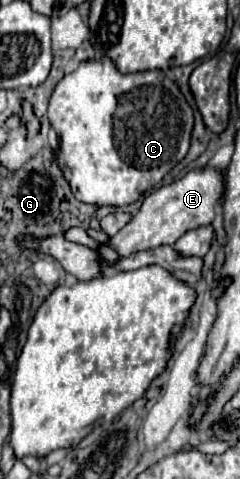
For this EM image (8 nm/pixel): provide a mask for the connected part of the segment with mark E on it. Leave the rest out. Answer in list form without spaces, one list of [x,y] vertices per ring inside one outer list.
[[[193,170],[187,172],[183,178],[153,190],[141,204],[139,212],[131,216],[131,220],[115,234],[109,236],[105,246],[113,248],[119,258],[127,258],[135,252],[157,248],[163,244],[173,246],[185,232],[195,230],[199,226],[209,226],[215,218],[215,202],[221,198],[223,192],[223,176],[219,170]]]

